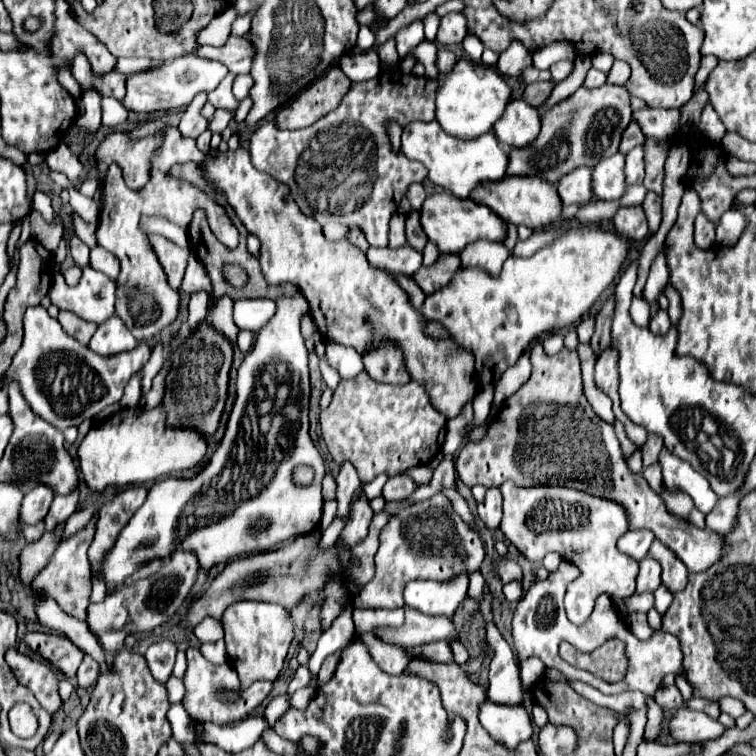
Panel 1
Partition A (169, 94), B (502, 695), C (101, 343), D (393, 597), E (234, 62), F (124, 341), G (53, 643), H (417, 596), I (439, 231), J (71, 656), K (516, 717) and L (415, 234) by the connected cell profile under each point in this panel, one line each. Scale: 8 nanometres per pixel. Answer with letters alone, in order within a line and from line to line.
A
B
C F
D
E
G J
H
I
K
L

